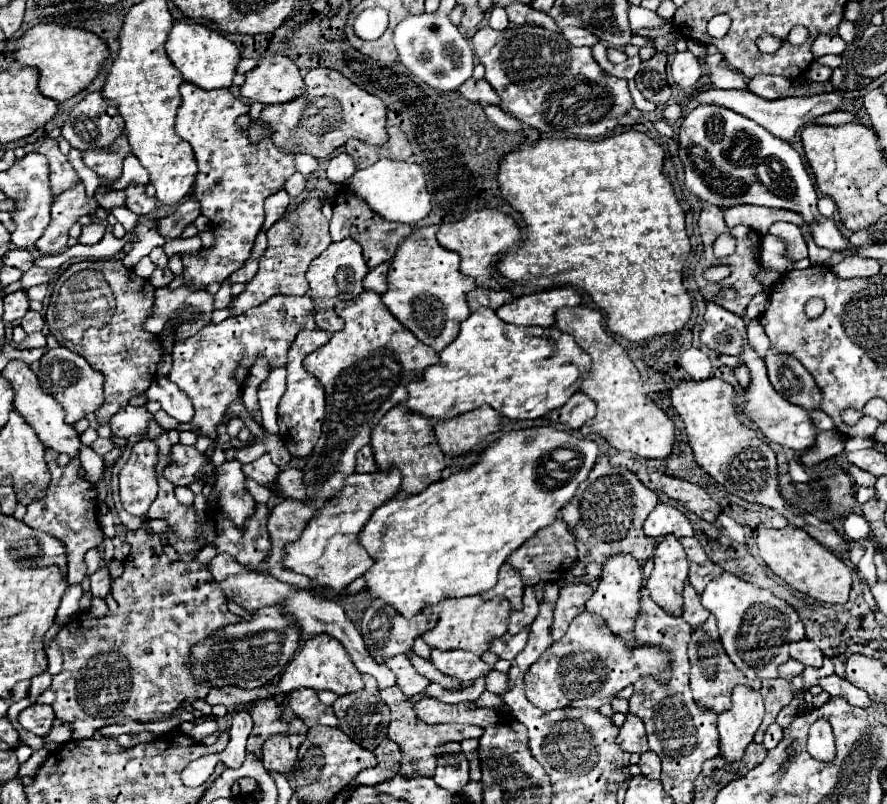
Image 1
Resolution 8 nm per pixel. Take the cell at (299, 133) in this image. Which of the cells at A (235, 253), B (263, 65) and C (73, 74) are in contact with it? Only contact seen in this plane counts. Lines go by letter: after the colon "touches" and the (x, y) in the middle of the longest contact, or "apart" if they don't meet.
A: touches (280, 148)
B: touches (295, 97)
C: apart

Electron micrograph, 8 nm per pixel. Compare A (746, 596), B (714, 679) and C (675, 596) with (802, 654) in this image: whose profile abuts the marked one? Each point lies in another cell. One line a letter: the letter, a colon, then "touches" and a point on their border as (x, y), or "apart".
A: touches (791, 643)
B: apart
C: apart

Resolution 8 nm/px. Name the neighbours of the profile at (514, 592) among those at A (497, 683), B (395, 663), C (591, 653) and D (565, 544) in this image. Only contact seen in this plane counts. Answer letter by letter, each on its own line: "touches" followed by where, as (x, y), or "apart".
A: apart
B: apart
C: apart
D: touches (517, 572)

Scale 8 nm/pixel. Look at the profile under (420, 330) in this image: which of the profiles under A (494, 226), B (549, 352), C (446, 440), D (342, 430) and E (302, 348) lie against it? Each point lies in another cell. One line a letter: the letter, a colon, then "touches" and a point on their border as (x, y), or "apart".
A: touches (455, 252)
B: touches (457, 333)
C: apart
D: touches (404, 326)
E: apart

